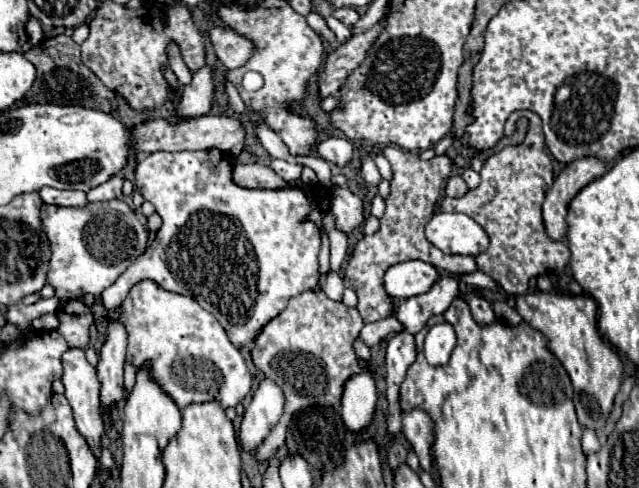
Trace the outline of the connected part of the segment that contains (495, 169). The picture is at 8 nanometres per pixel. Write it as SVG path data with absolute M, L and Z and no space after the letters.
M522 110L514 112L510 120L528 118L528 132L520 144L504 146L500 152L492 154L482 170L482 182L478 188L468 190L462 198L442 198L442 212L462 212L476 220L490 238L488 250L476 256L480 272L490 274L506 294L520 296L528 292L528 280L542 276L552 270L564 270L570 260L570 250L564 242L552 240L546 234L542 222L542 202L546 190L552 186L554 172L552 160L544 150L542 122L534 112Z

